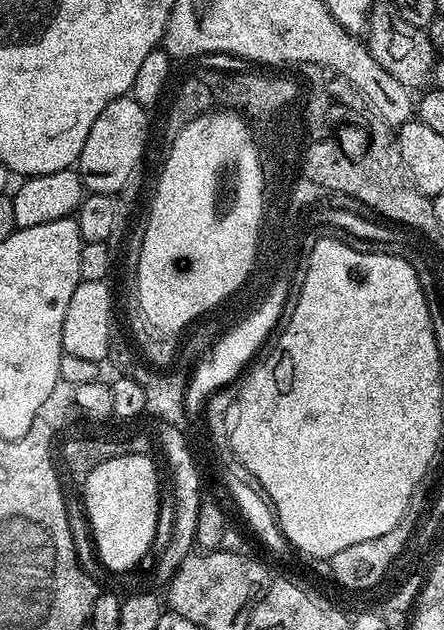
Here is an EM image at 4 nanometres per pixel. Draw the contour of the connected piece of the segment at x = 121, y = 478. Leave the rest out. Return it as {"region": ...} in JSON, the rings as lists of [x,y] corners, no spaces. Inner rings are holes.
{"region":[[[141,454],[109,458],[88,474],[82,487],[82,502],[90,521],[98,561],[107,572],[127,572],[152,551],[161,493],[155,485],[160,482],[156,461]]]}

